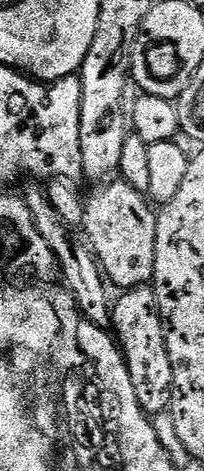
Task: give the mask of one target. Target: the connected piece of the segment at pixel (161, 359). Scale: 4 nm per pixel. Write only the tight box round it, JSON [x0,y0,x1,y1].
[112,287,173,417]

